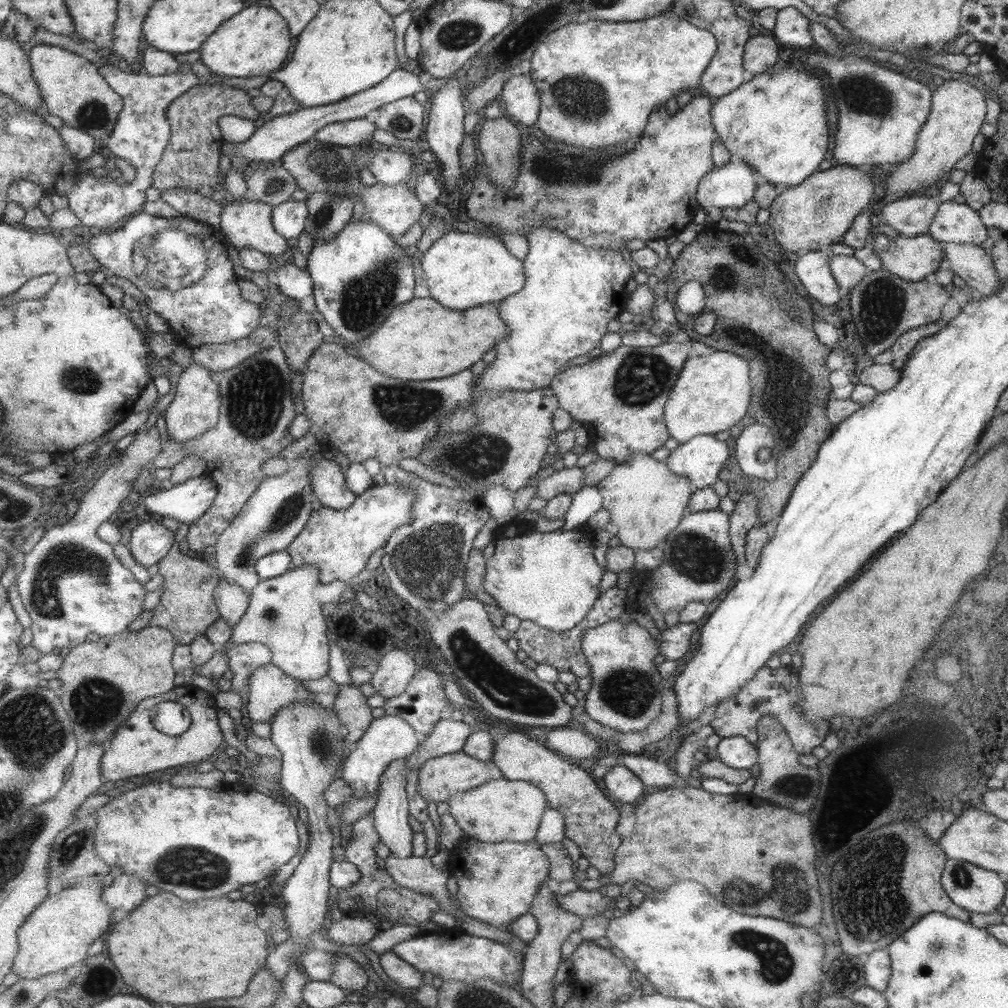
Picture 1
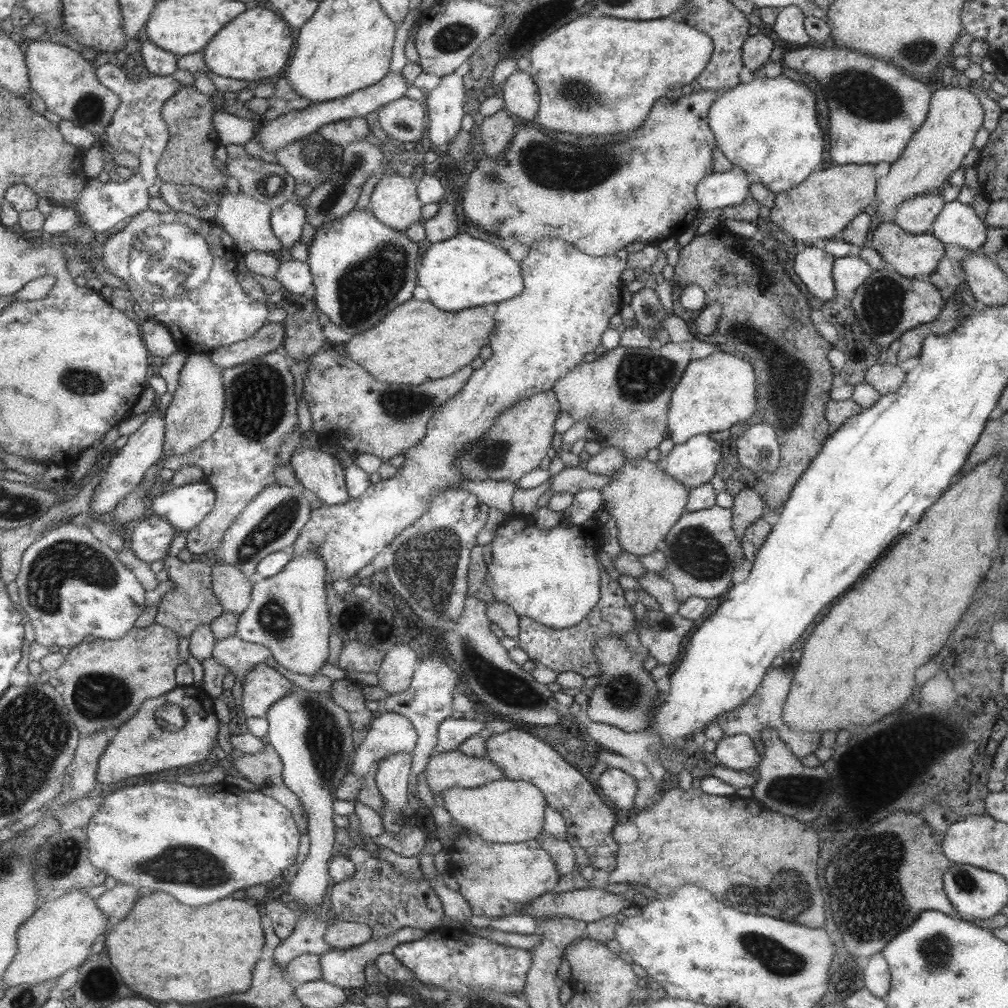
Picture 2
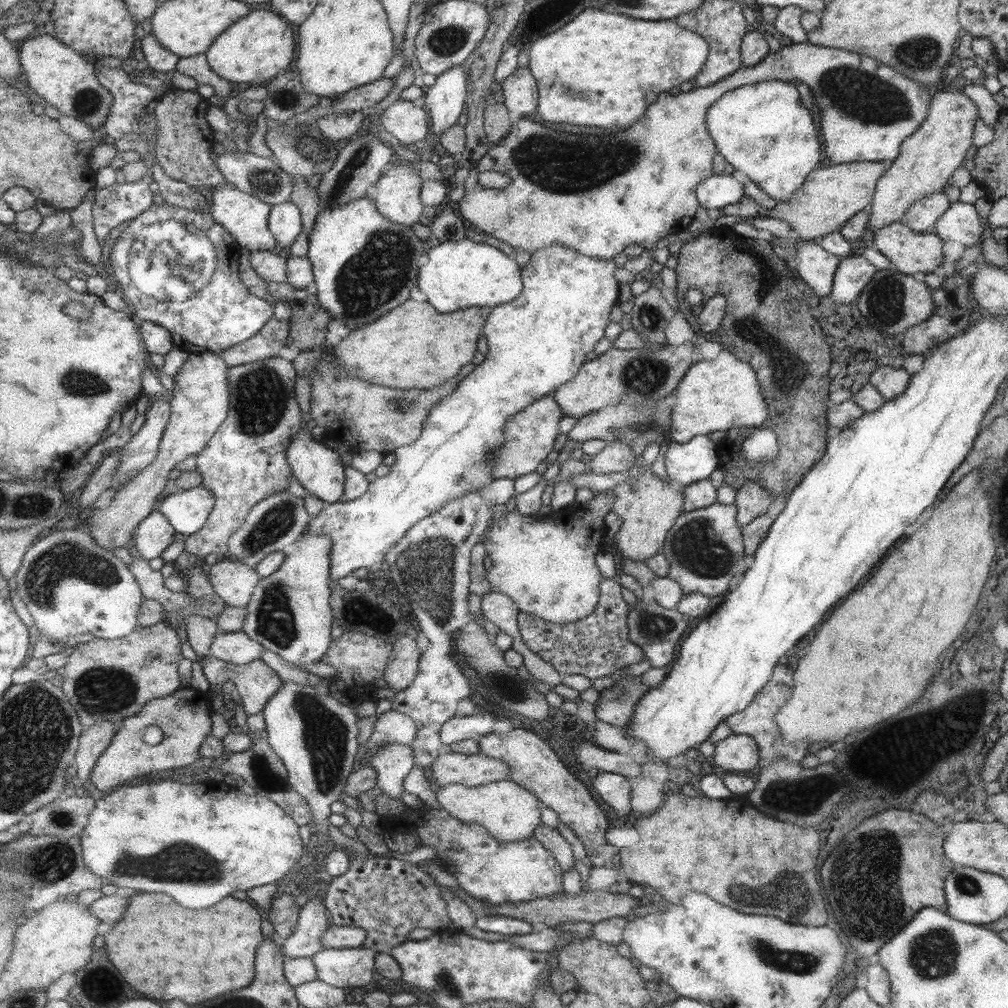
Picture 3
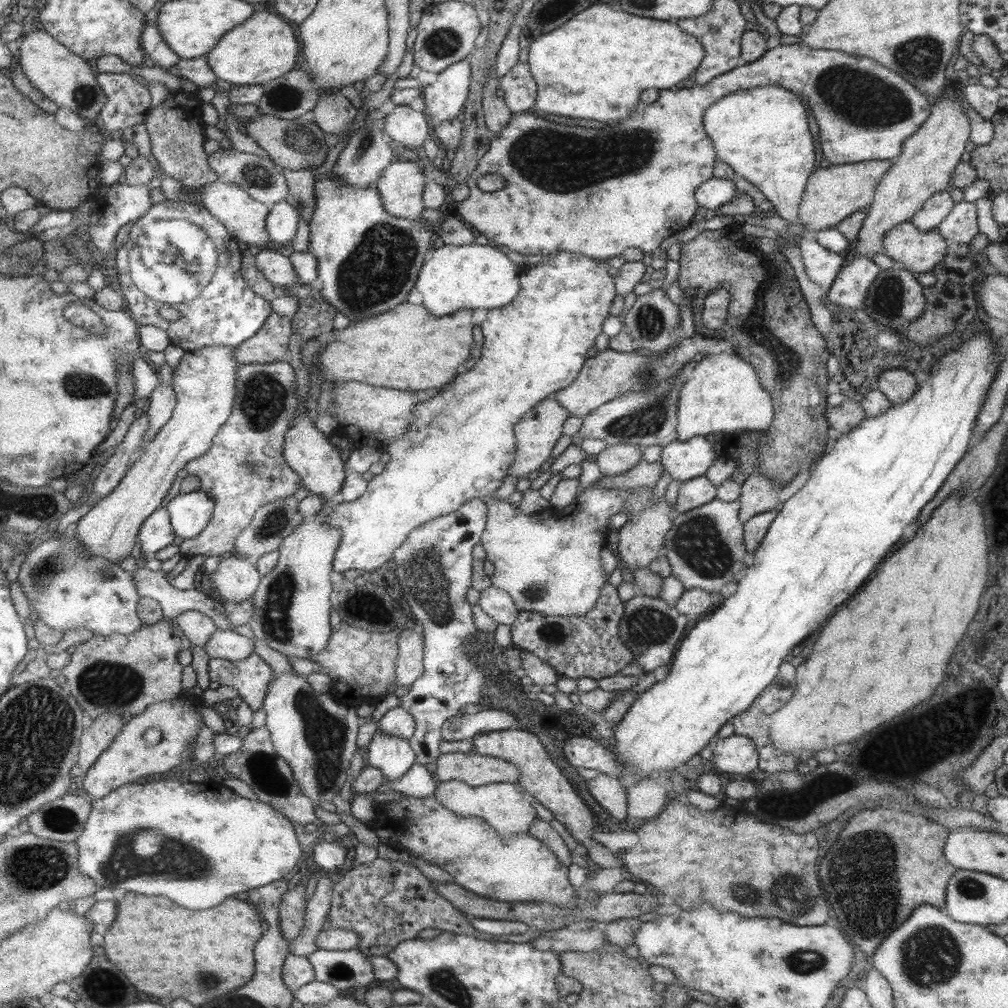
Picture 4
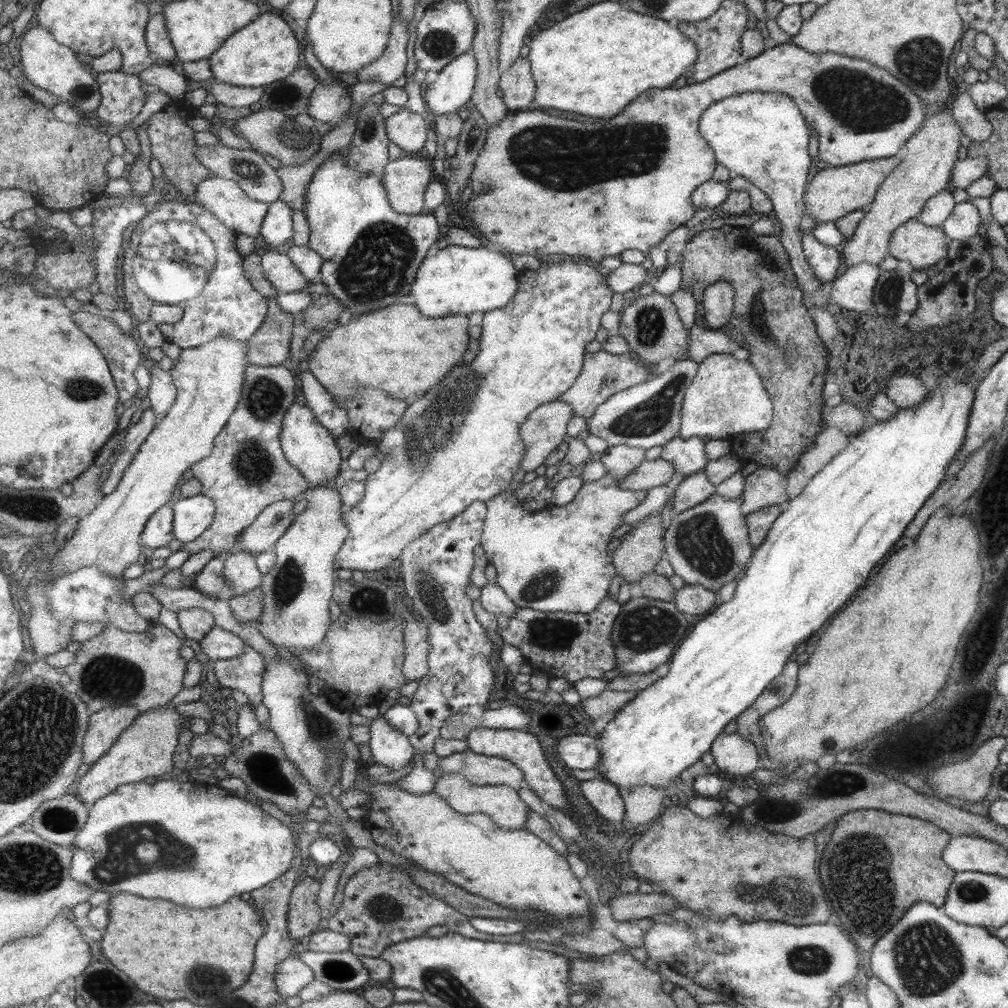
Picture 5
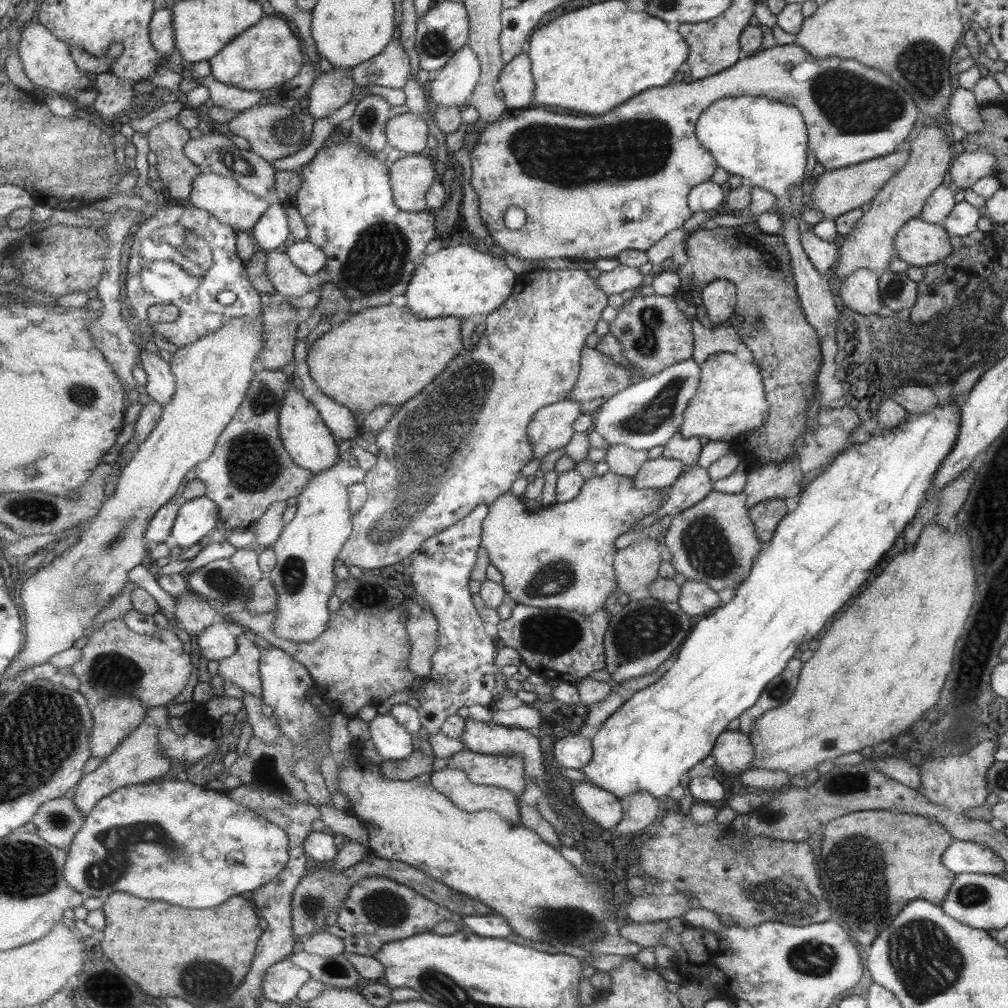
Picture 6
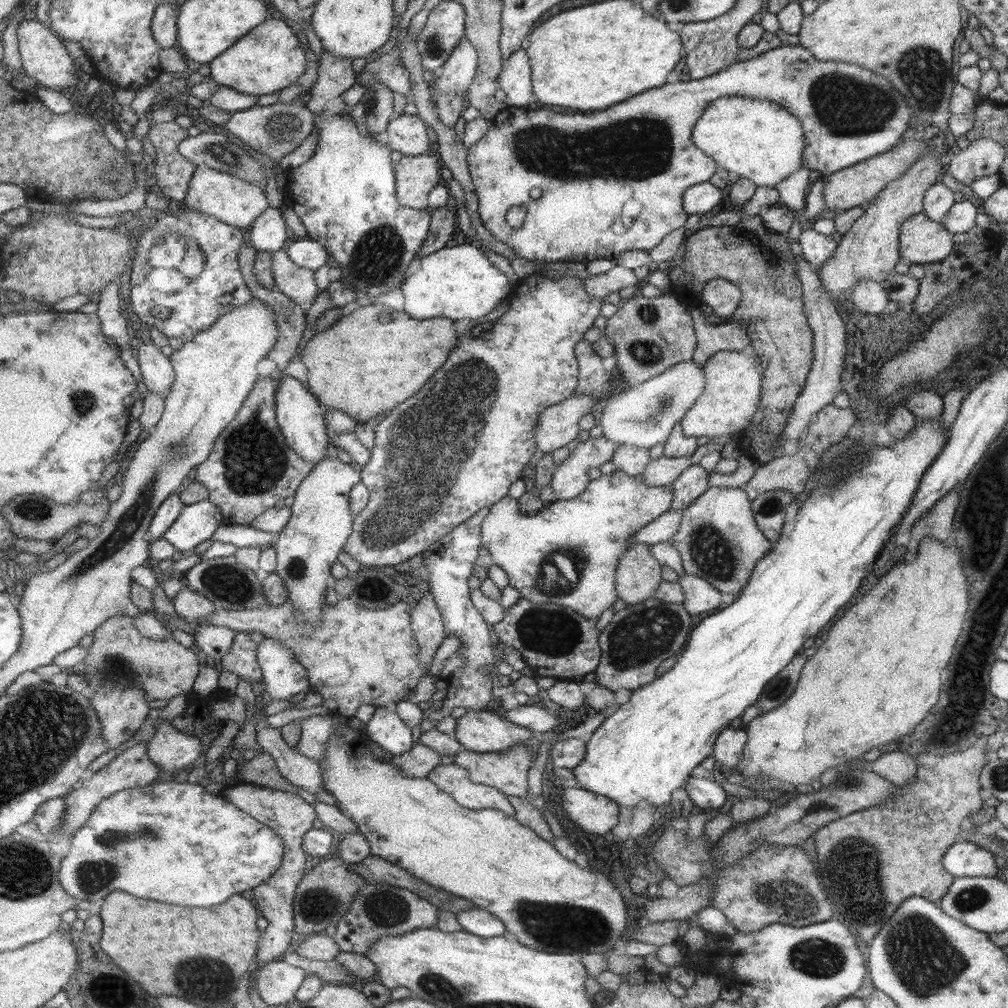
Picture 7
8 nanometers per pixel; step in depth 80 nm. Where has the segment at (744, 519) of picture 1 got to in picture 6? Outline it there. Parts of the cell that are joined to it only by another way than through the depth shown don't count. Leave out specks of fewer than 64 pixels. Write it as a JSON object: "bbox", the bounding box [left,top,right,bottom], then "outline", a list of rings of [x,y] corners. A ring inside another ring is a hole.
{"bbox":[742,458,803,507],"outline":[[[792,458],[782,463],[764,464],[758,470],[749,471],[742,491],[750,507],[767,499],[784,499],[800,494],[801,480],[803,472]]]}

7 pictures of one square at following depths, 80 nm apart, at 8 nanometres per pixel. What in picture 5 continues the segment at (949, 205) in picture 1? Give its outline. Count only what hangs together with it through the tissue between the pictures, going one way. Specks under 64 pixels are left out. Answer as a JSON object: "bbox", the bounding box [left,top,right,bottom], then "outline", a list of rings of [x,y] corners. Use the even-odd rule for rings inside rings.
{"bbox":[941,200,979,240],"outline":[[[968,200],[957,203],[950,215],[942,222],[941,228],[950,240],[965,240],[977,232],[979,214]]]}

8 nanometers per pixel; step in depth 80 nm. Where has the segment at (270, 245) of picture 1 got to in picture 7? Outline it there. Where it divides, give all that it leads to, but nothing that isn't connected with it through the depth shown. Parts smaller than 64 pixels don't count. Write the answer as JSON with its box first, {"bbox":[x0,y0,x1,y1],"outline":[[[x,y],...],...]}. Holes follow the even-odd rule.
{"bbox":[183,167,269,231],"outline":[[[199,167],[192,178],[190,189],[183,201],[188,209],[195,209],[217,217],[221,222],[248,231],[257,218],[269,208],[265,190],[251,181],[233,176],[222,170]]]}

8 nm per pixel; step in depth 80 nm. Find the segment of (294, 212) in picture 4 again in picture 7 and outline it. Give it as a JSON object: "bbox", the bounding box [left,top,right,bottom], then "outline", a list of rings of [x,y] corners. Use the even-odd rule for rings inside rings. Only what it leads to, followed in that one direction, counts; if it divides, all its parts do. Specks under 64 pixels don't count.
{"bbox":[247,207,287,253],"outline":[[[269,207],[247,231],[247,241],[258,252],[275,253],[285,246],[287,221],[279,207]]]}

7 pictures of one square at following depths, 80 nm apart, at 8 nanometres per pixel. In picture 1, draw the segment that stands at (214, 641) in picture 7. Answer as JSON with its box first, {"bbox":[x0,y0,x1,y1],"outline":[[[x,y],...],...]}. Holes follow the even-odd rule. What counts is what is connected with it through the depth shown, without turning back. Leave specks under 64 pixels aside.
{"bbox":[223,642,274,702],"outline":[[[253,642],[253,643],[225,643],[223,646],[226,648],[226,653],[228,654],[229,659],[229,668],[232,674],[234,675],[231,679],[232,686],[238,694],[243,694],[243,700],[248,702],[248,682],[251,678],[251,675],[262,666],[272,662],[274,658],[273,651],[262,642]]]}

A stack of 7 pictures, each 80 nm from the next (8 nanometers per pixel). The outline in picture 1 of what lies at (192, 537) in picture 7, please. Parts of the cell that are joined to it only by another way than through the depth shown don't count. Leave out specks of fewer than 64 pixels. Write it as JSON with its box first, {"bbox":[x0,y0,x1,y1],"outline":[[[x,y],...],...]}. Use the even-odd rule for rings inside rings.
{"bbox":[142,474,218,526],"outline":[[[205,474],[148,496],[142,507],[190,526],[207,514],[217,495],[218,483]]]}

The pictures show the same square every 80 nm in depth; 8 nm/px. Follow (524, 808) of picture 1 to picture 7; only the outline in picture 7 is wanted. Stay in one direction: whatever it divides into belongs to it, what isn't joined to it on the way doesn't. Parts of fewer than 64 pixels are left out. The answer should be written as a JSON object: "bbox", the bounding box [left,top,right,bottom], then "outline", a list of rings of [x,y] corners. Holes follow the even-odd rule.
{"bbox":[429,764,515,818],"outline":[[[450,764],[440,765],[429,774],[435,782],[464,808],[475,810],[495,809],[515,818],[515,806],[510,798],[498,788],[476,784],[465,768]]]}

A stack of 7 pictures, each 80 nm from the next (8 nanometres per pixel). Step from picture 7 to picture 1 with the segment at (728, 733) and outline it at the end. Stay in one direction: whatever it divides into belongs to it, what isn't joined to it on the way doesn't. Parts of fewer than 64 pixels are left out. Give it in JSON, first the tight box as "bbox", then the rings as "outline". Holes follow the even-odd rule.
{"bbox":[715,736,758,771],"outline":[[[731,736],[723,738],[715,746],[717,759],[728,768],[743,771],[749,769],[758,760],[758,753],[745,738],[741,736]]]}

